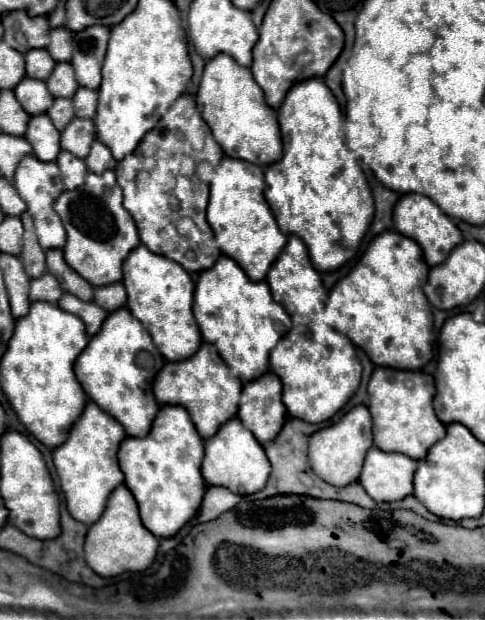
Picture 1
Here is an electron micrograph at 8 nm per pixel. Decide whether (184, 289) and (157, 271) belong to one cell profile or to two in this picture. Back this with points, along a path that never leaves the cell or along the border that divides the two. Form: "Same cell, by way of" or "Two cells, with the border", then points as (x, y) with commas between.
Same cell, by way of (164, 299), (156, 272)

